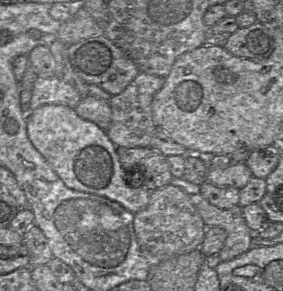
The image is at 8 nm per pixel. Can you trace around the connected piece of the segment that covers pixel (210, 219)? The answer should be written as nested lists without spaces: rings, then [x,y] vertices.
[[[200,193],[190,195],[206,227],[220,227],[226,232],[225,243],[217,255],[219,261],[230,261],[253,246],[254,233],[248,227],[241,206],[221,209],[212,205]]]

